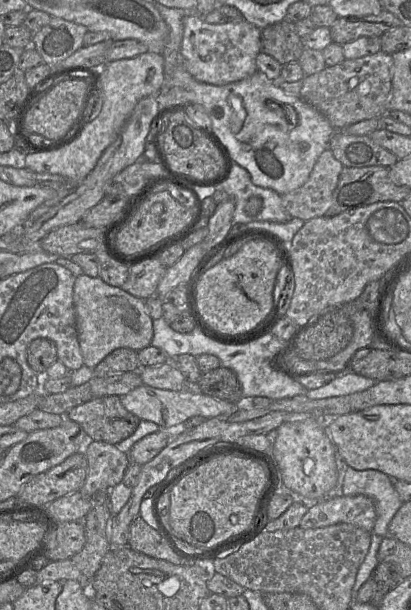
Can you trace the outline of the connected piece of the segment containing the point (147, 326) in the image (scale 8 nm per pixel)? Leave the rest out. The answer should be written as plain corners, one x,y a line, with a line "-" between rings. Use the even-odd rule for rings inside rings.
82,274
73,287
76,328
84,365
94,369
107,355
119,348
139,351
151,345
153,320
147,313
145,300
121,287
111,286
100,277

